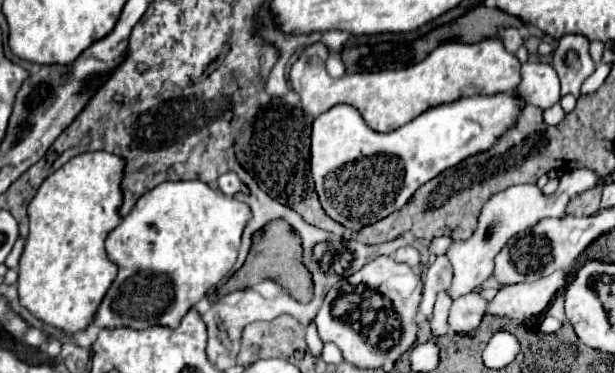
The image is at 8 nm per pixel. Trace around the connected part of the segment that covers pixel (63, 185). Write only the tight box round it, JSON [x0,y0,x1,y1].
[19,151,123,335]

